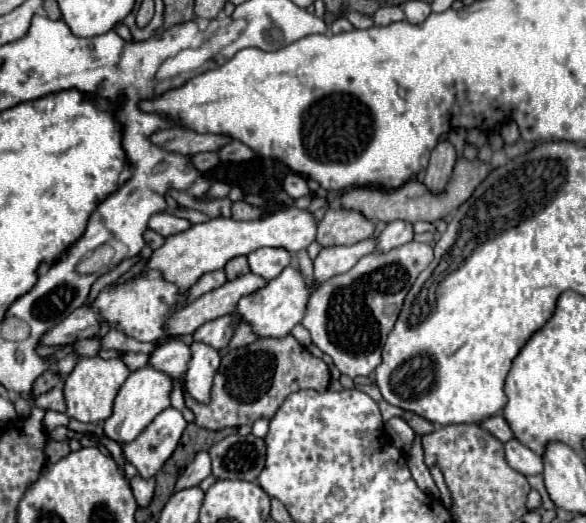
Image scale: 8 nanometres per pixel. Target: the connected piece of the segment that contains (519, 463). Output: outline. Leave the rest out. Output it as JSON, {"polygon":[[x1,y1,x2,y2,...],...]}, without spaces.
{"polygon":[[515,438,505,442,505,458,507,458,507,462,509,462,509,466,513,470,517,470,517,472,521,472,525,476,543,472,543,460,533,450,523,446]]}

